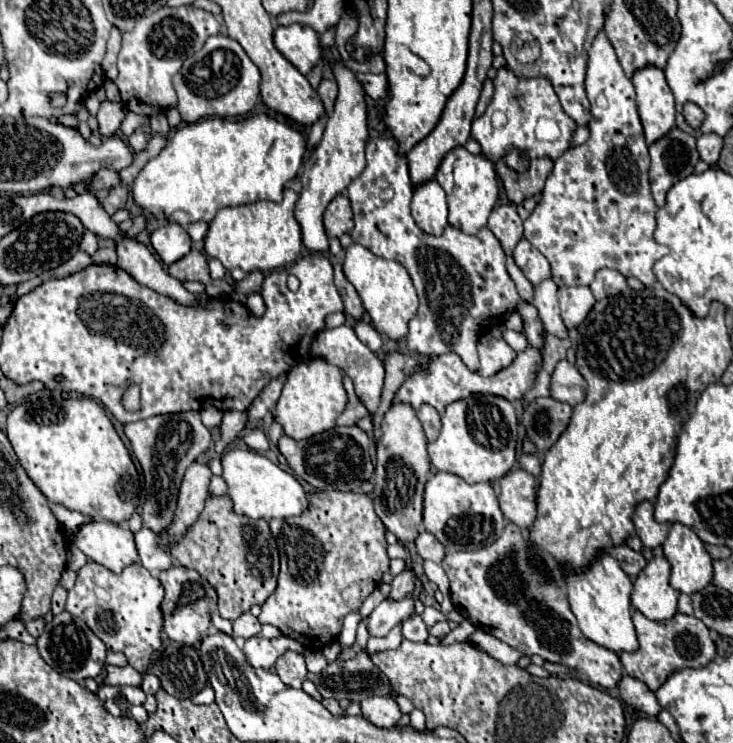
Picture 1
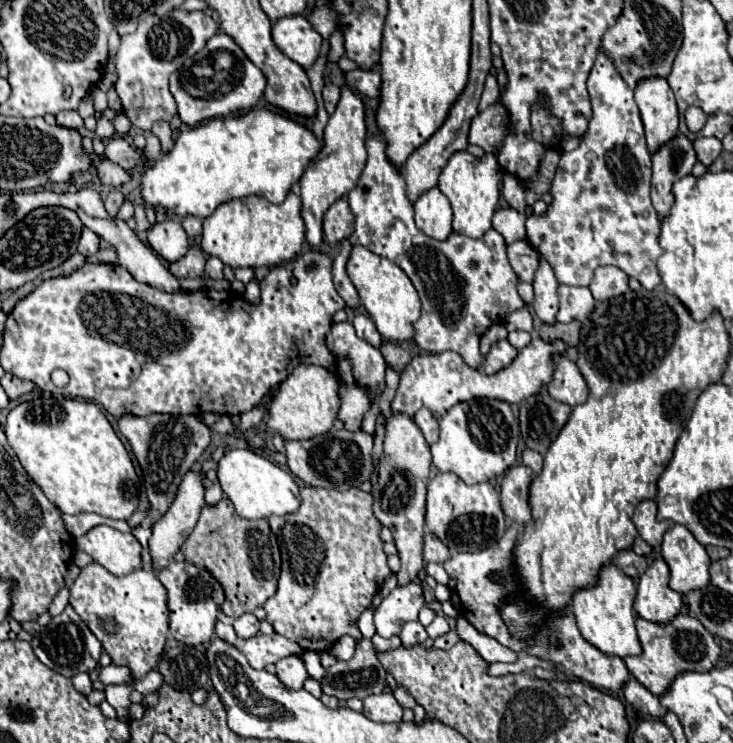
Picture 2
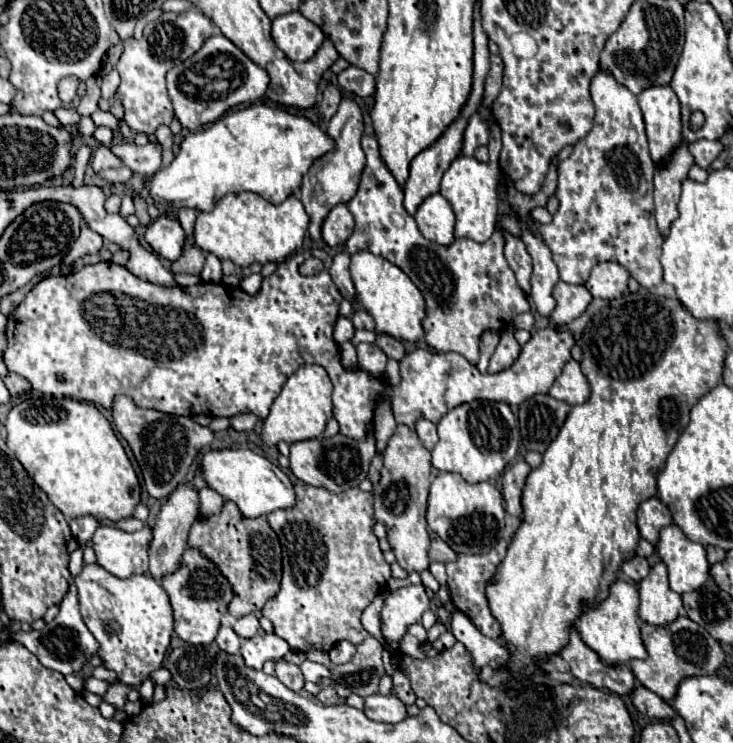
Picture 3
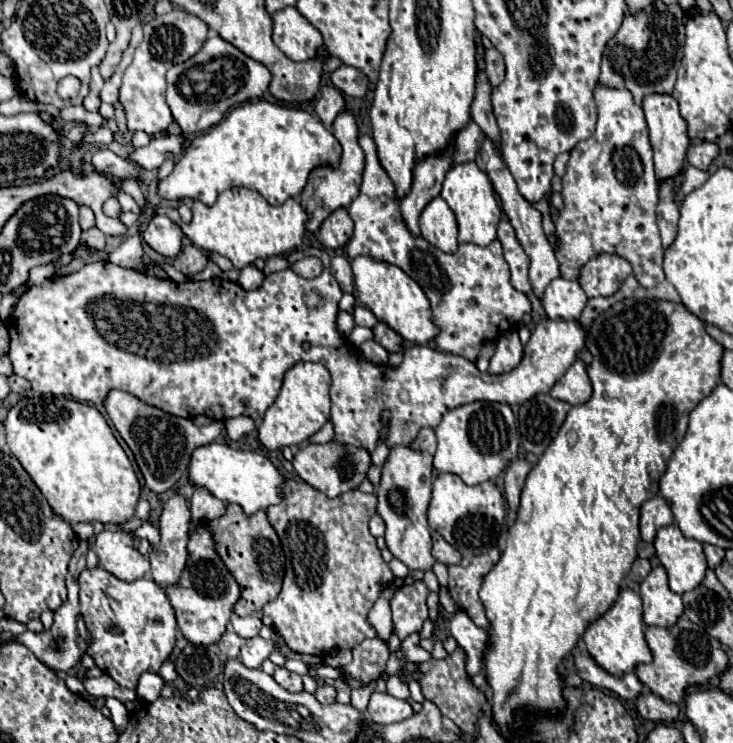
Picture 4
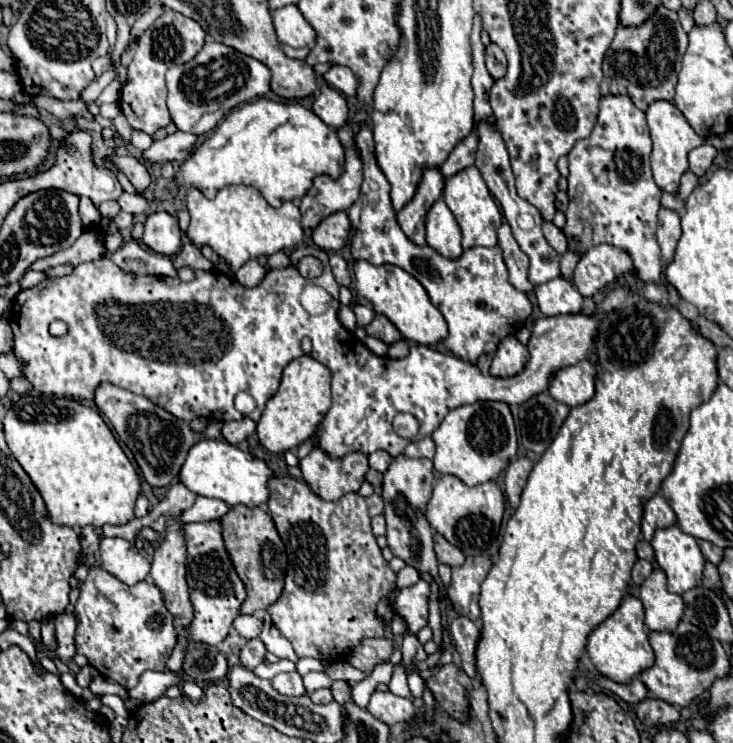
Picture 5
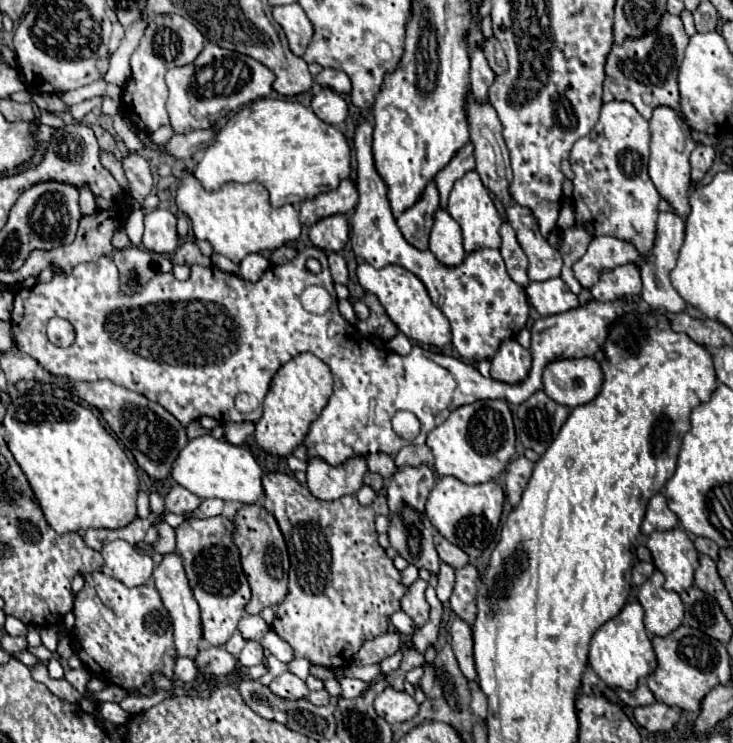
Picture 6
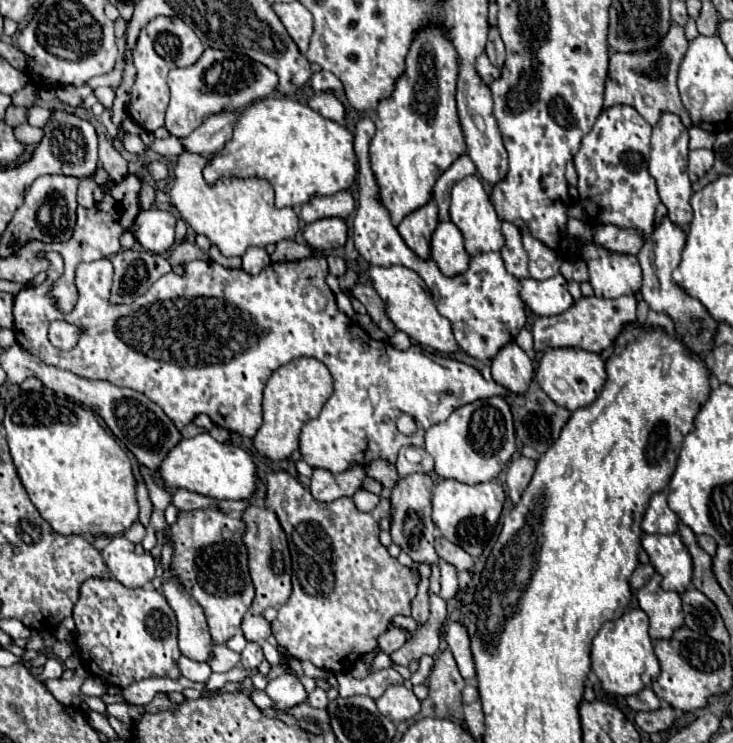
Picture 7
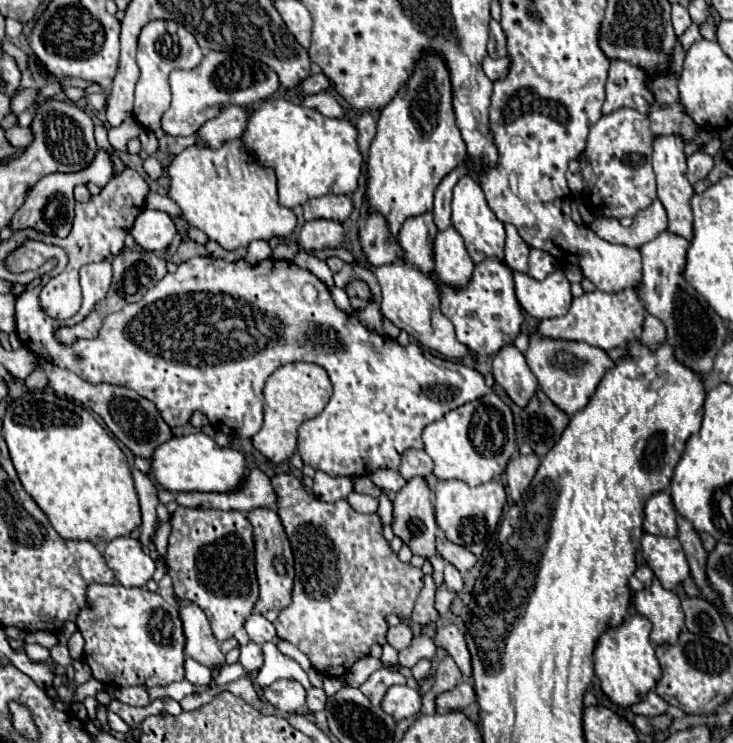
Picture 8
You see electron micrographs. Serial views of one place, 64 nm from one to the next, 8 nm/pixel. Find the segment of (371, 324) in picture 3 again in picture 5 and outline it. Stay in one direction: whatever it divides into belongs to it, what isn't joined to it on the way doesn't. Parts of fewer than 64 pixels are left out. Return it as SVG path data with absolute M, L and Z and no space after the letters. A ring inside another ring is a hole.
M354 304L354 314L358 318L358 326L364 326L374 318L374 310L368 304Z

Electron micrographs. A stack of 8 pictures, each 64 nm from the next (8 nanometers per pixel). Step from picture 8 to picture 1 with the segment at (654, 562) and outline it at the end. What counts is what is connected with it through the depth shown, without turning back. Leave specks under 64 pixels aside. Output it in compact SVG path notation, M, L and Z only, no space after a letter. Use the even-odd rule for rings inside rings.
M672 524L662 548L666 560L672 566L670 586L676 592L692 594L710 584L712 558L708 556L704 544L692 532L692 528L684 524Z

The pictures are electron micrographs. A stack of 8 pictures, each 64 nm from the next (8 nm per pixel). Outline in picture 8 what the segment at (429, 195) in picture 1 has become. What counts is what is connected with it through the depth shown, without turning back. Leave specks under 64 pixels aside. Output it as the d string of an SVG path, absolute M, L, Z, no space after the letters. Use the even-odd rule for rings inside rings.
M454 228L438 232L434 242L436 276L442 284L462 290L472 280L474 262L464 246L464 240Z

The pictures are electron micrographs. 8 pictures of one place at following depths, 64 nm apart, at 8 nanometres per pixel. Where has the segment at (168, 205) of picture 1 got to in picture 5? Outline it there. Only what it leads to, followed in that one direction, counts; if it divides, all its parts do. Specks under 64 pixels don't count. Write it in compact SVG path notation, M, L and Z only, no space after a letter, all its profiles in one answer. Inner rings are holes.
M258 98L234 108L224 124L194 150L184 162L176 184L184 188L196 186L208 198L230 184L246 184L258 188L266 202L274 208L286 200L300 200L312 188L316 174L340 178L344 172L344 146L338 132L326 126L312 110L298 102L276 102Z

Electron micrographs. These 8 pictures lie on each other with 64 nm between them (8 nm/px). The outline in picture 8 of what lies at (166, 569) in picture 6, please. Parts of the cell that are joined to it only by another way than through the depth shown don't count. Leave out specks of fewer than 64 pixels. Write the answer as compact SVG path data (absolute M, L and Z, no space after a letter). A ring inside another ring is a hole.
M188 604L180 606L180 618L184 622L186 654L210 670L220 670L224 666L224 652L210 630L206 614L198 606Z

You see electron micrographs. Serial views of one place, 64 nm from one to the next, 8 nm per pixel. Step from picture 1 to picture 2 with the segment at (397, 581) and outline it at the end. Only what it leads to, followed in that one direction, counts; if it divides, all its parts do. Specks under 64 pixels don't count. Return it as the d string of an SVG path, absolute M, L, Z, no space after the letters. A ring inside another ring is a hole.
M394 414L386 422L384 454L378 466L378 494L374 496L374 516L382 526L388 526L402 568L398 572L398 584L408 584L424 568L424 514L426 514L426 486L430 478L430 446L422 432L406 414Z

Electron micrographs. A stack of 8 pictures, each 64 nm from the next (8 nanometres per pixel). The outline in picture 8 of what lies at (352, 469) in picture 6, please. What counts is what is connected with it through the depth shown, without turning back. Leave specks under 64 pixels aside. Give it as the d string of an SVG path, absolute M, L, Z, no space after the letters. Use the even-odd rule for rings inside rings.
M316 472L314 476L314 494L324 502L336 502L340 498L346 498L352 492L354 478L332 478L324 472Z

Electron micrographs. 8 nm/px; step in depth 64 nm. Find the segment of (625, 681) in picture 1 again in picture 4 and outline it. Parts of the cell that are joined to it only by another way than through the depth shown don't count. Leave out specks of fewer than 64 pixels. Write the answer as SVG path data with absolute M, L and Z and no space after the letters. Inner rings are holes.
M644 690L638 700L636 700L636 708L638 714L646 720L652 722L664 722L664 724L672 724L678 718L678 706L672 702L664 702L662 698L658 698L656 694L652 694L650 690Z

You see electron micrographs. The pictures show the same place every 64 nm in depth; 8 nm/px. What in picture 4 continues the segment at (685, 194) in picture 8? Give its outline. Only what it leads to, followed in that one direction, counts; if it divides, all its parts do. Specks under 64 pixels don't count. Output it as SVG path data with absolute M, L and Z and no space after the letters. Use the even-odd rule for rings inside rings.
M652 94L644 100L644 114L650 130L650 142L654 150L654 168L656 168L656 178L658 180L668 180L674 178L682 172L684 162L686 162L686 152L692 140L688 138L688 124L678 112L678 102L672 96L666 94Z

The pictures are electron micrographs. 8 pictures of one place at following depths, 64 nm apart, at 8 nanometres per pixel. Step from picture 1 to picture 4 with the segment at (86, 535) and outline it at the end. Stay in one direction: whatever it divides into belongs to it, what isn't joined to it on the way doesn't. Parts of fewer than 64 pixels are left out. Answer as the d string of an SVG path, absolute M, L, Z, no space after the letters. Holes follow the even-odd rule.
M144 522L143 526L139 527L133 532L135 538L145 537L151 541L160 541L159 531L149 522ZM102 530L96 536L94 552L98 554L102 568L124 582L144 578L150 570L150 562L134 548L132 534Z

